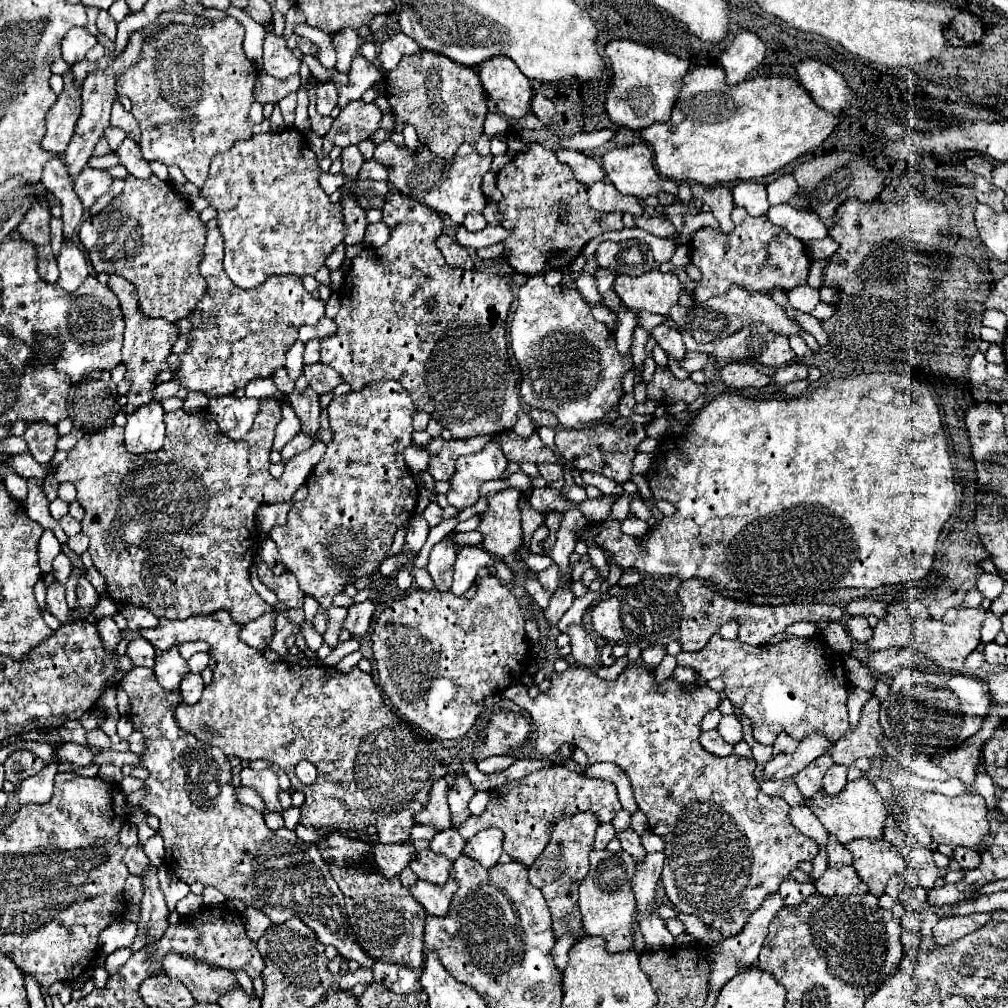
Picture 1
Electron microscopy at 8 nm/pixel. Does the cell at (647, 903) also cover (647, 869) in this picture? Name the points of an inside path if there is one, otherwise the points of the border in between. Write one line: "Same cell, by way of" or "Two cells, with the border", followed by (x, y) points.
Same cell, by way of (646, 886)

